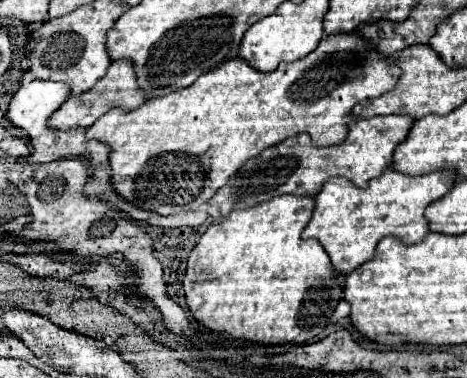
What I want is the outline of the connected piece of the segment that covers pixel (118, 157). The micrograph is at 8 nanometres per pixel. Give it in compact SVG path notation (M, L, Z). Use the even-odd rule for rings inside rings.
M339 33L339 35L329 35L327 39L323 39L315 51L311 51L305 59L295 61L295 63L283 63L279 65L277 71L273 73L261 73L257 69L251 69L243 59L229 59L223 65L217 65L215 69L211 69L209 73L203 73L193 85L189 85L187 89L181 89L181 93L171 93L167 97L157 97L157 99L147 99L139 109L133 111L123 111L123 109L111 109L109 113L105 113L101 119L97 119L89 129L87 129L87 139L97 139L105 145L109 145L109 163L111 163L111 173L109 173L109 181L111 181L111 189L123 197L125 201L133 203L139 209L145 211L153 211L159 215L173 215L179 211L195 211L199 209L205 201L209 201L213 197L213 193L217 189L221 189L227 179L237 171L237 167L241 167L247 159L257 157L263 149L291 137L291 135L299 135L299 133L307 133L313 137L313 145L315 147L331 147L331 145L339 145L345 141L347 137L347 129L349 129L349 121L351 121L351 109L357 103L363 103L367 99L379 97L381 93L387 93L395 81L397 81L399 69L395 67L393 59L385 59L383 55L379 55L377 51L373 51L371 41L363 41L363 37L355 37L355 33Z

